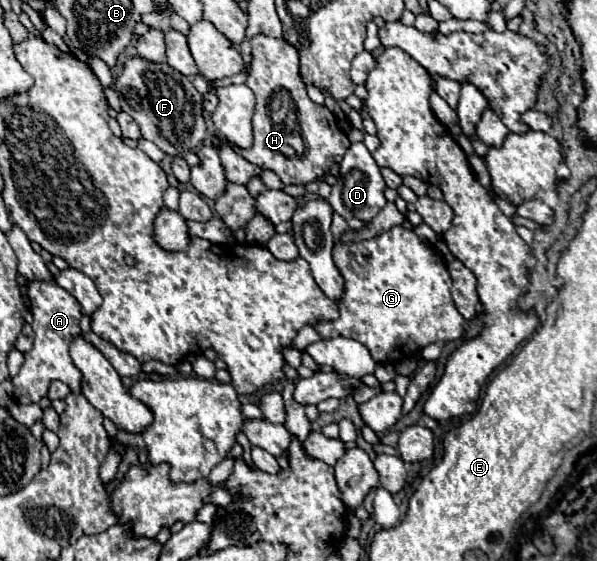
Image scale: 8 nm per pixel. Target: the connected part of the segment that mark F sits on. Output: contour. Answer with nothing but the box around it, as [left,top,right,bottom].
[114,58,204,156]

